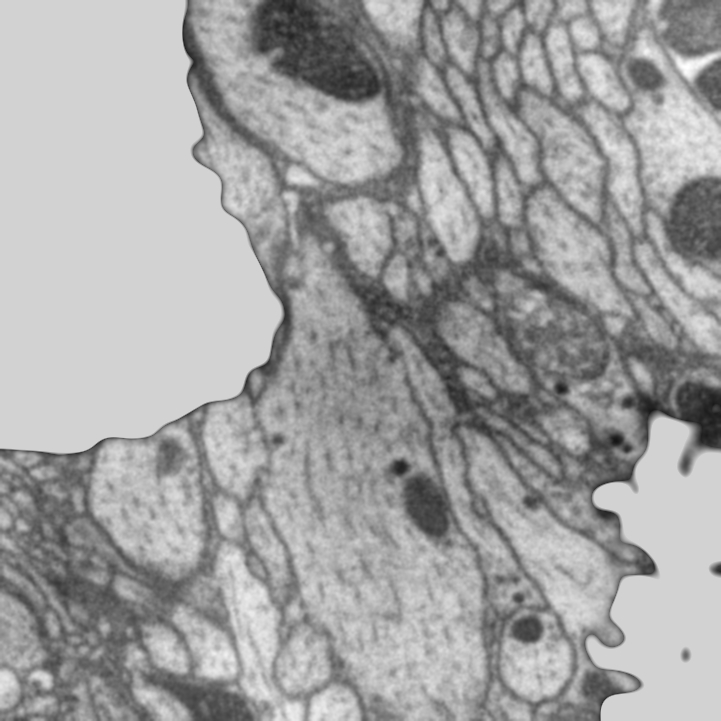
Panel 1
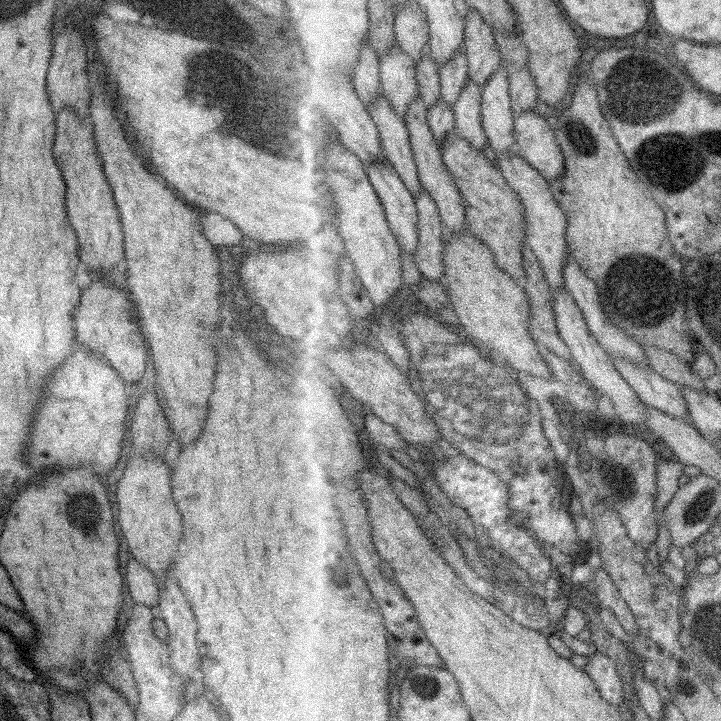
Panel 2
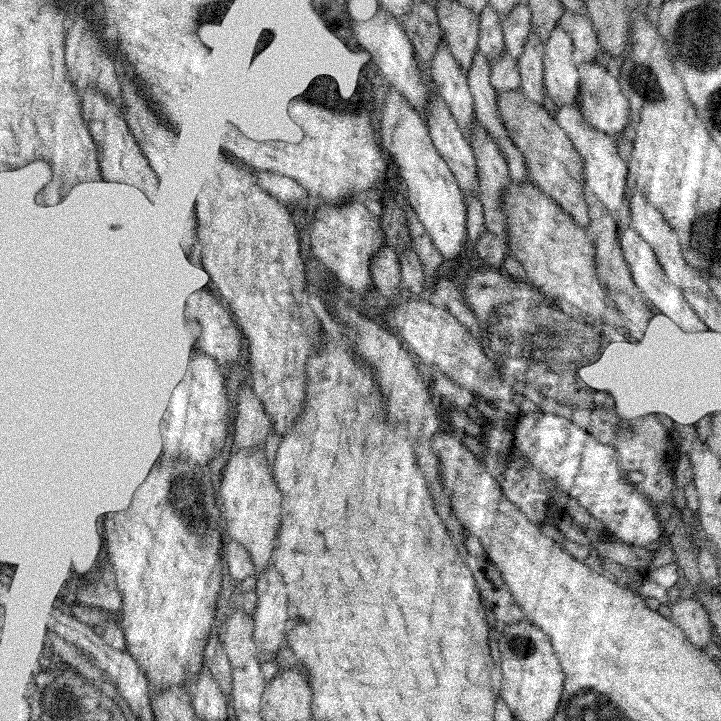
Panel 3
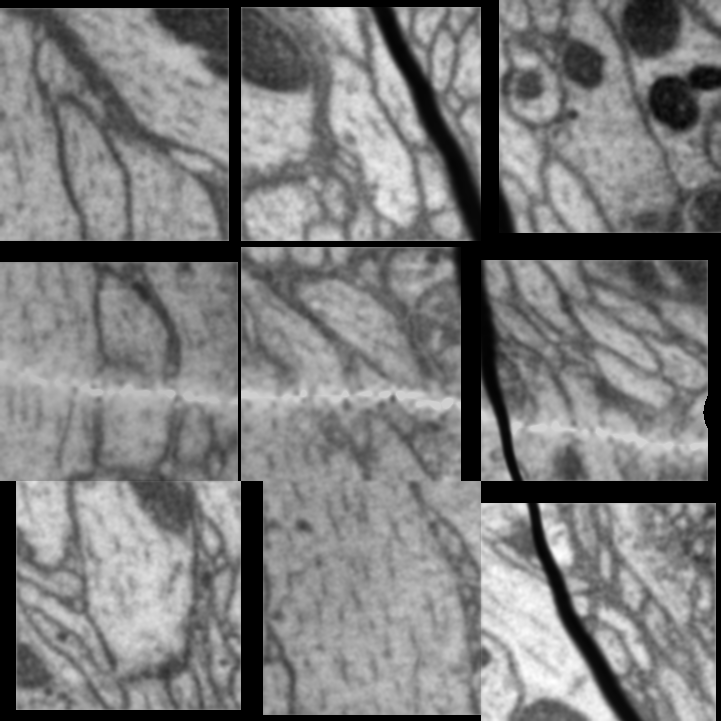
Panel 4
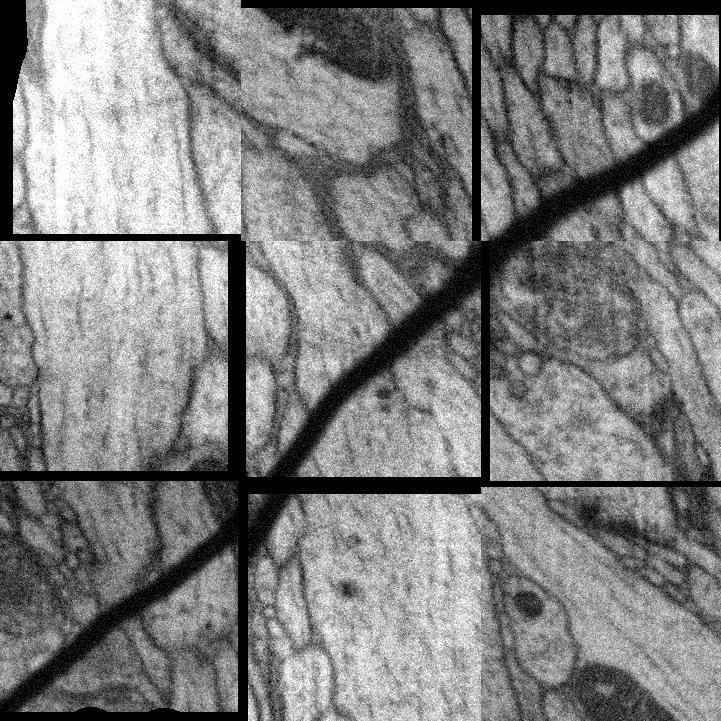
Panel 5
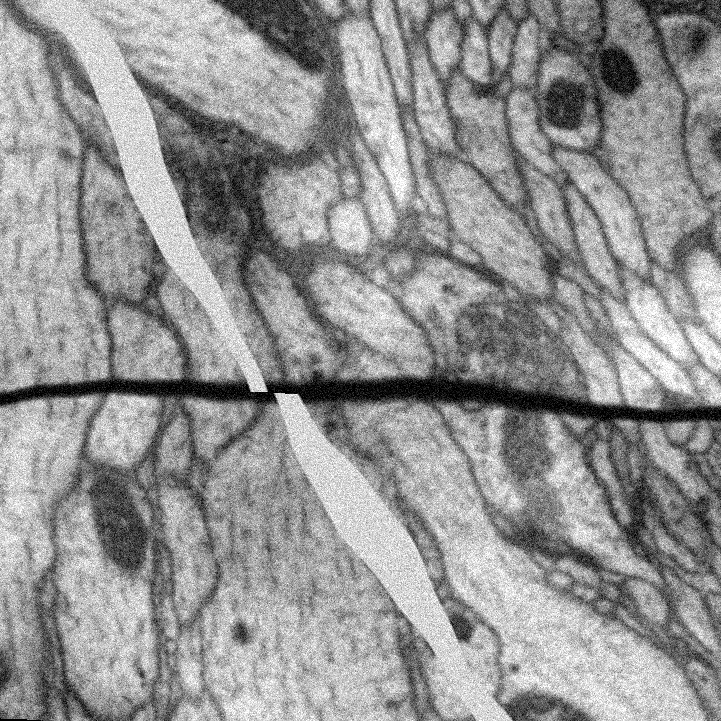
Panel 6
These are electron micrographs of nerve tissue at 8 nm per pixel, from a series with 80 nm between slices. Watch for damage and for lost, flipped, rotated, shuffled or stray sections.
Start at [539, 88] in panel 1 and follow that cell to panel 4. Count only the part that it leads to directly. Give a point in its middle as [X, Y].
[441, 52]

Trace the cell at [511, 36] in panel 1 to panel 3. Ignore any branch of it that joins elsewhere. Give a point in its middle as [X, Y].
[517, 24]

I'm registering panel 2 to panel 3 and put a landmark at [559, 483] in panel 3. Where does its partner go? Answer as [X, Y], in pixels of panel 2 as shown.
[462, 518]

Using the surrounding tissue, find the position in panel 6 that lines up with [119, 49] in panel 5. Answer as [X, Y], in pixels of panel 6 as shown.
[20, 89]

